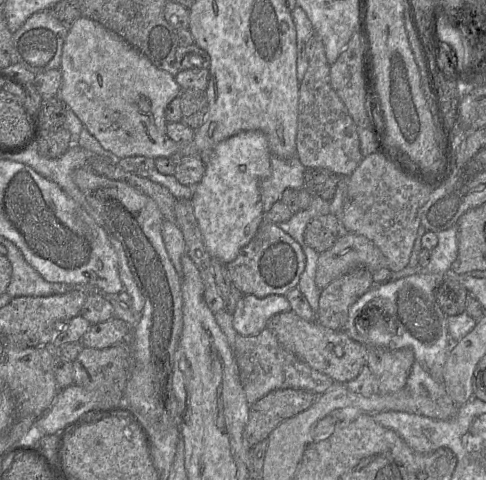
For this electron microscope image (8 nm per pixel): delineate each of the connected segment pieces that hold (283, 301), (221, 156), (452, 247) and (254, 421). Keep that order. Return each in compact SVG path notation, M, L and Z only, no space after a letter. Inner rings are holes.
M244 294L232 313L233 326L243 336L258 335L267 327L272 316L290 310L290 303L284 295L273 294L258 298Z
M243 131L227 138L215 147L206 159L205 167L202 180L194 186L191 202L210 257L227 265L251 241L263 222L261 184L271 174L271 153L265 134L260 131Z
M456 225L437 232L438 244L430 253L425 272L444 274L458 256L458 228Z
M298 389L269 392L250 405L245 439L250 447L266 440L283 421L308 409L319 395Z

